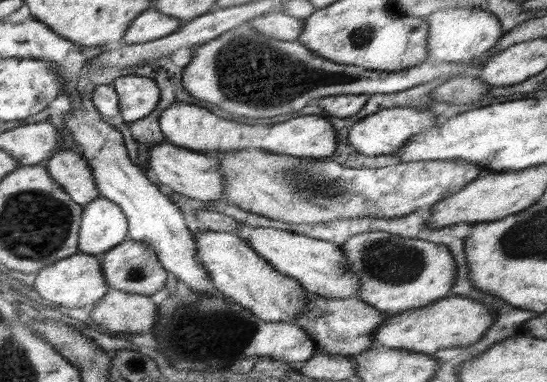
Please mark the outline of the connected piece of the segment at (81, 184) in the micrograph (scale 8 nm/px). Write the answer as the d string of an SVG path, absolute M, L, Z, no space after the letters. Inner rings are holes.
M62 148L48 159L44 166L52 179L56 180L81 206L100 197L95 176L92 175L92 167L79 153Z

